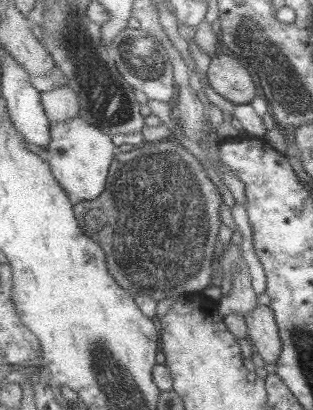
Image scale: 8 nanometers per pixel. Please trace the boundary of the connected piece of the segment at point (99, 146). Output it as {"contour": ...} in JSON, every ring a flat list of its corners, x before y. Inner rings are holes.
{"contour":[[81,115,61,123,51,121,51,136,49,153,46,154,47,161,57,181,65,187,65,191,72,198,73,205,77,205,79,201,97,199,107,187,111,165,119,154,112,137,92,122,85,121]]}

